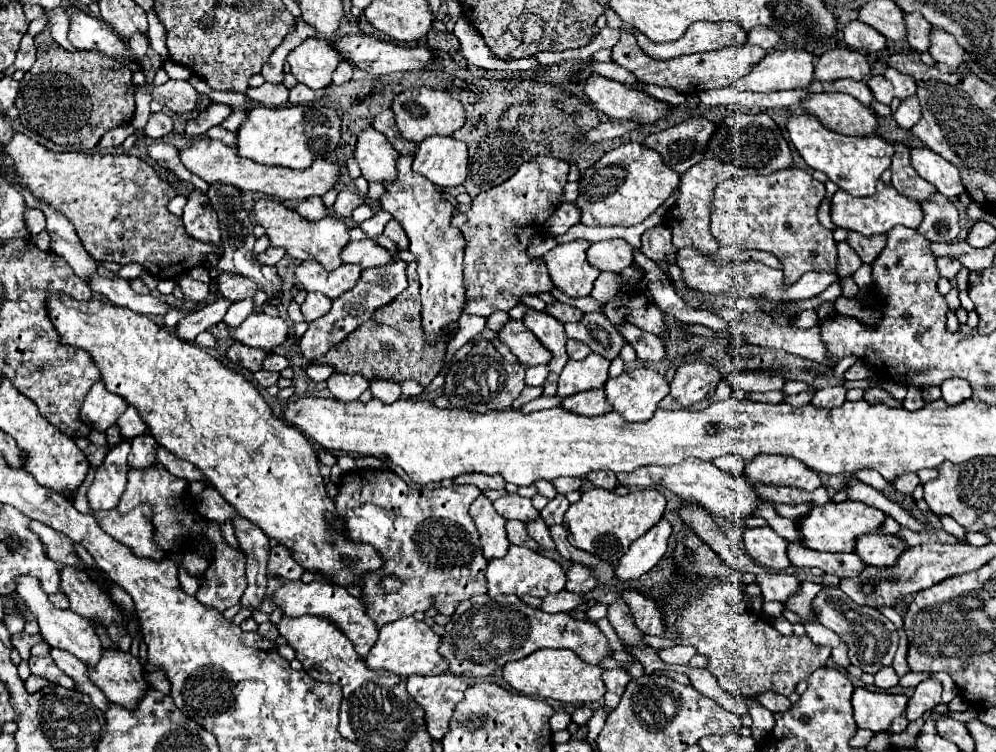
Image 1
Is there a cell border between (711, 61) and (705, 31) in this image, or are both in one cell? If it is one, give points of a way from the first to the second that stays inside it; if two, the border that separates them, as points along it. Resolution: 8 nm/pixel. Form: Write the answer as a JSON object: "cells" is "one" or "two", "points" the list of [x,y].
{"cells":"two","points":[[633,33],[639,46],[649,56],[652,56],[655,60],[662,61],[747,43]]}

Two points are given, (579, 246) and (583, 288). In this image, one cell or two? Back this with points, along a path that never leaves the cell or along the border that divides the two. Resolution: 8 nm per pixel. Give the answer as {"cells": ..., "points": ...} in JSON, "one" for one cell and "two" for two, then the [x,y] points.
{"cells":"one","points":[[579,279]]}

